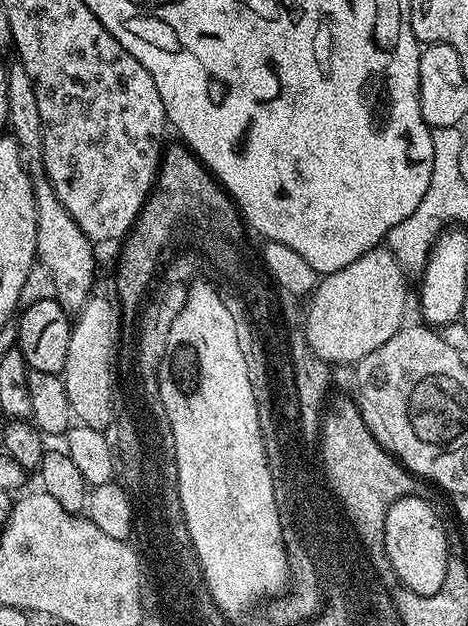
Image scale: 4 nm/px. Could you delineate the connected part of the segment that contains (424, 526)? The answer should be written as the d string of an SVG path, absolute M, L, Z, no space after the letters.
M418 494L403 496L392 503L385 515L384 547L389 565L404 586L418 595L431 595L445 582L447 531L439 515Z

